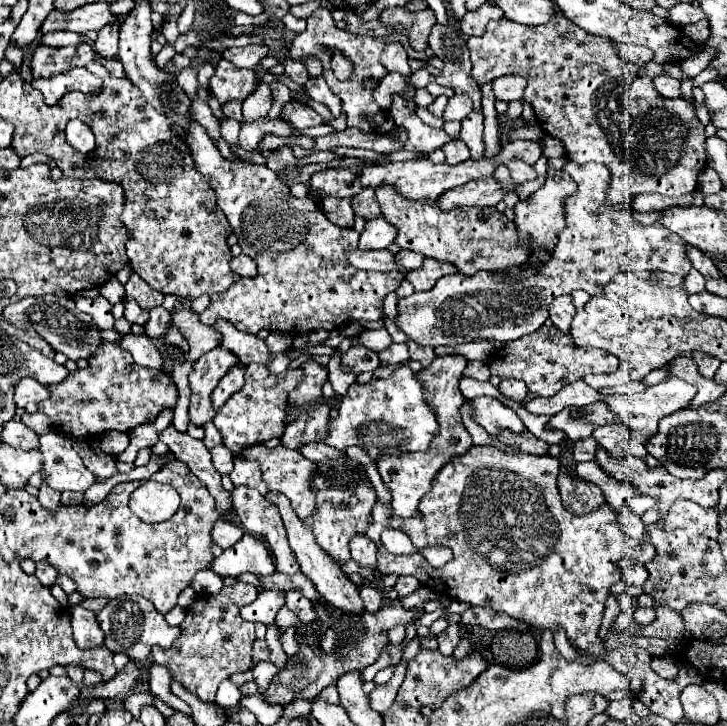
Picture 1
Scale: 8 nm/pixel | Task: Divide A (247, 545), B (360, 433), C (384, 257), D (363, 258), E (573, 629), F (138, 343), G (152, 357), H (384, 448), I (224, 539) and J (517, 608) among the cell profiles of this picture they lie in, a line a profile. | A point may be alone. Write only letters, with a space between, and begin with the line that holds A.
A
B H
C D
E J
F G
I

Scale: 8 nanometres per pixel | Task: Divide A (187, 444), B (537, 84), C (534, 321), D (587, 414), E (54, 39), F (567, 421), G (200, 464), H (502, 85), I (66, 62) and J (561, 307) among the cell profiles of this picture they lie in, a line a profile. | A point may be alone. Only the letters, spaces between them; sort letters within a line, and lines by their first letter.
A G
B
C
D F
E
H
I
J

